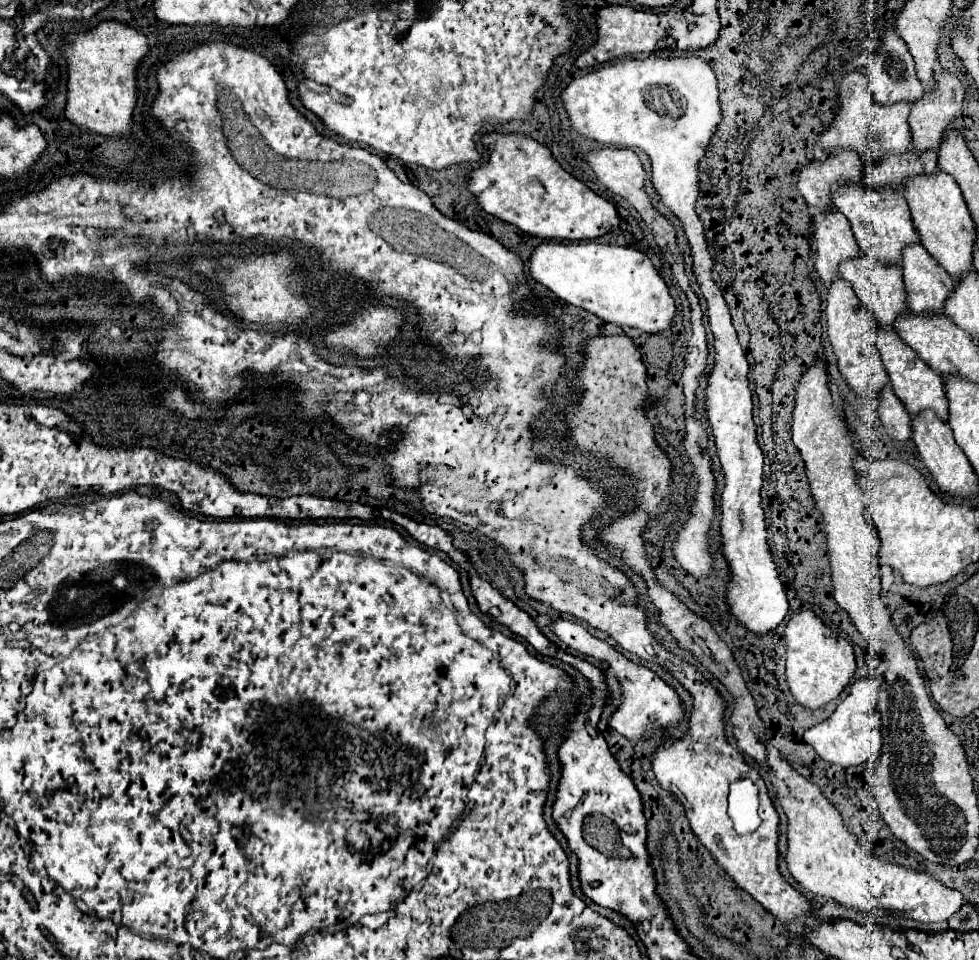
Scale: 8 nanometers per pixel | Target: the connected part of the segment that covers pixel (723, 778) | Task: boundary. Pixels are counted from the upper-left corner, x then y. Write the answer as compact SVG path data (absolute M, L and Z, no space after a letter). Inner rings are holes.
M684 662L684 668L676 668L674 676L690 694L692 694L692 712L690 712L690 728L688 732L674 742L660 744L650 756L652 772L658 784L668 790L674 800L684 806L692 832L698 836L700 844L708 848L712 858L732 876L732 880L746 890L754 900L758 900L766 910L778 916L784 922L792 922L796 918L804 918L810 910L810 904L802 894L798 894L790 884L784 882L778 872L778 814L774 810L772 800L768 798L764 786L758 792L758 814L762 824L748 836L736 834L732 822L728 818L728 784L734 778L742 778L748 774L748 764L742 754L734 750L724 738L724 700L718 692L702 678L702 674ZM720 738L720 746L718 746Z

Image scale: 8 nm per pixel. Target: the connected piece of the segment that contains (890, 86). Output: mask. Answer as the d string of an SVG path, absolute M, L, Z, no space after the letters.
M886 20L882 24L882 34L878 36L878 40L882 42L882 46L878 48L878 52L874 54L874 58L870 60L870 64L866 68L866 76L870 80L870 86L874 90L876 100L880 104L894 104L900 100L906 100L908 104L912 104L912 100L916 100L924 94L924 88L922 88L920 80L916 78L912 56L906 48L904 40L894 32L894 28Z

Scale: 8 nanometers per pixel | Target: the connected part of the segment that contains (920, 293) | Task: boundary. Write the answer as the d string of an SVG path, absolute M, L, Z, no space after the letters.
M922 244L904 246L902 272L910 310L914 308L918 314L934 314L944 306L944 296L952 292L954 280Z

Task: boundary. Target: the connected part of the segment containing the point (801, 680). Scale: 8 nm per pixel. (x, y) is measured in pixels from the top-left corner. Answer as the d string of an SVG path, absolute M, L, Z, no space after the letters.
M804 610L794 614L784 628L786 642L786 682L794 700L804 708L820 708L830 700L838 698L844 686L850 682L856 670L852 646L838 638L822 620L812 612Z

